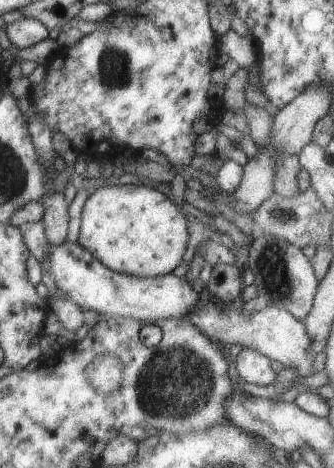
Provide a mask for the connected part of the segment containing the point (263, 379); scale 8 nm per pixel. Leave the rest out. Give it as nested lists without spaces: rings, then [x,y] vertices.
[[[253,348],[240,351],[236,371],[239,377],[257,385],[269,385],[278,380],[278,374],[271,368],[271,358]]]

